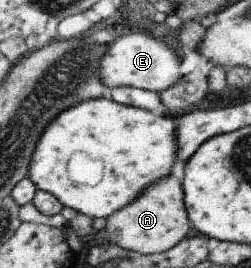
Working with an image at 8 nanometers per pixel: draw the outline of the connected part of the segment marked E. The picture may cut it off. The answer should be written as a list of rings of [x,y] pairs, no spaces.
[[[143,33],[125,34],[109,43],[99,69],[99,77],[110,89],[125,85],[162,93],[186,79],[186,75],[181,73],[181,61],[179,54],[162,41]]]

